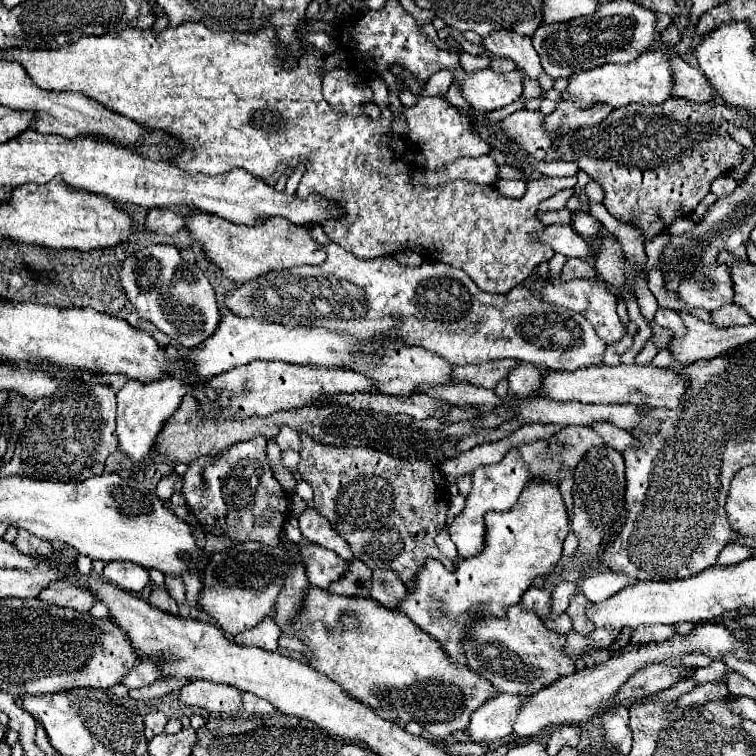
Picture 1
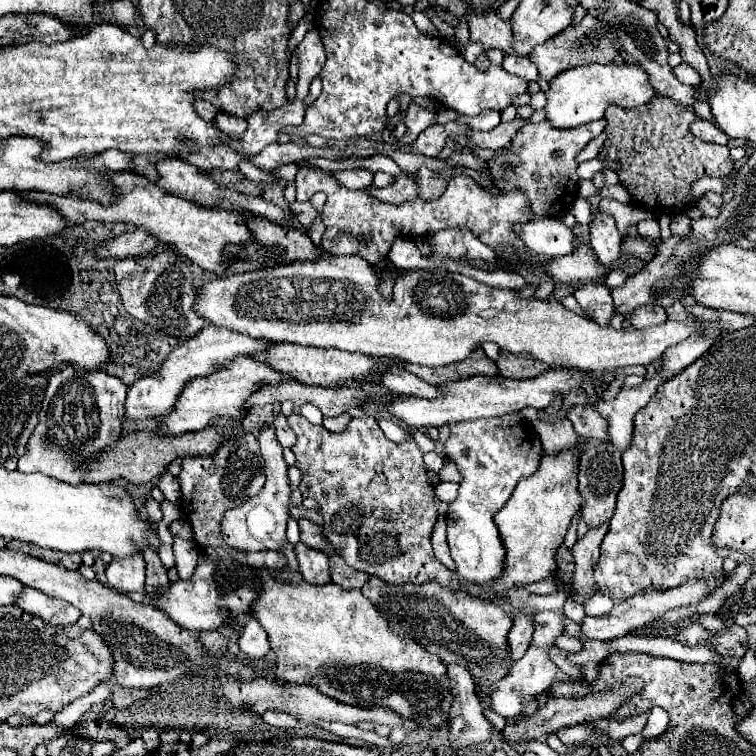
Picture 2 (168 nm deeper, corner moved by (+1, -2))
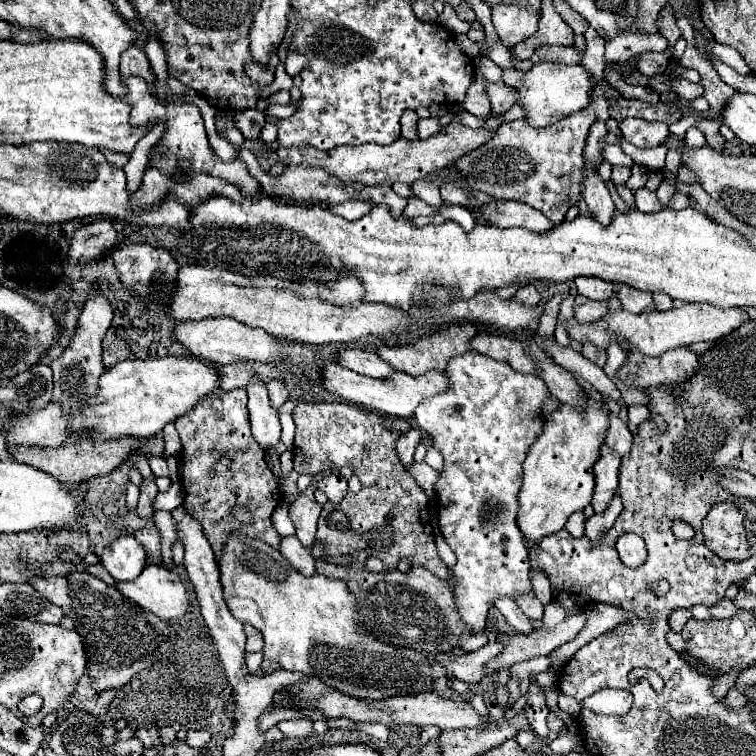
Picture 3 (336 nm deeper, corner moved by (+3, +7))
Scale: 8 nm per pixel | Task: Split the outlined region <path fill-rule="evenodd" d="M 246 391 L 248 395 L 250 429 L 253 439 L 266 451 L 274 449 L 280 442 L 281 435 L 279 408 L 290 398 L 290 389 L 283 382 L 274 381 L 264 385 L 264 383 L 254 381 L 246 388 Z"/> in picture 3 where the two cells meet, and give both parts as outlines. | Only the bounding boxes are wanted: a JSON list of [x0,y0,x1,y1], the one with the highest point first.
[[246,381,281,451],[265,381,290,412]]

